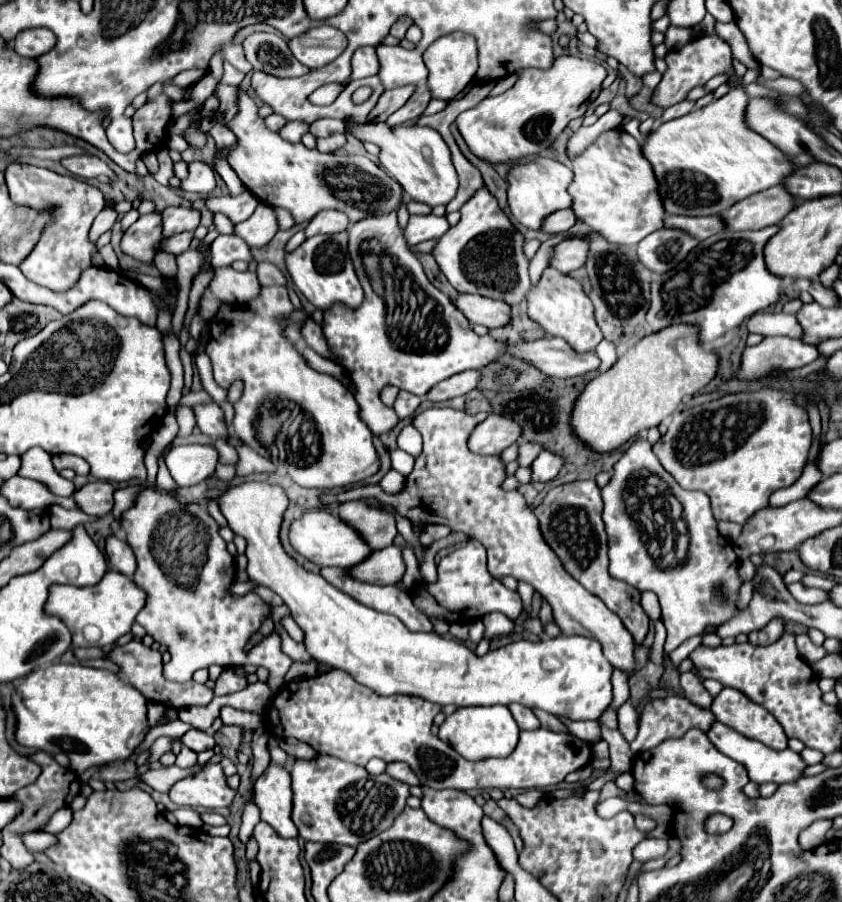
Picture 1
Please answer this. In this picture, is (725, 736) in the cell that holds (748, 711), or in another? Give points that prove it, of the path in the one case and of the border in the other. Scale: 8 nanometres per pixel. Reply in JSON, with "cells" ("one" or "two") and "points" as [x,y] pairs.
{"cells":"two","points":[[716,721],[729,725],[738,733],[750,739],[760,741],[760,743],[764,743],[769,748],[778,751],[788,748]]}

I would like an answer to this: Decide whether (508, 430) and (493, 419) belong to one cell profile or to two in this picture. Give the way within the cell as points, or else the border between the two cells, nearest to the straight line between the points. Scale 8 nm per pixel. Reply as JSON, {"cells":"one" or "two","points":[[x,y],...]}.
{"cells":"one","points":[[501,423]]}

